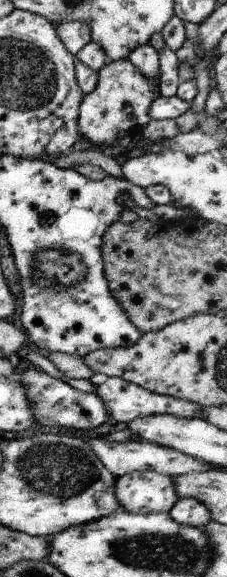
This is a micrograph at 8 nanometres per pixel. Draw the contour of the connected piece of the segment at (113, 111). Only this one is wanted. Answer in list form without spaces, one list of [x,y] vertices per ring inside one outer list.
[[[129,58],[110,61],[98,70],[98,81],[92,93],[82,97],[79,107],[78,129],[81,136],[85,136],[95,146],[112,146],[113,150],[120,149],[118,141],[124,137],[141,138],[144,126],[152,119],[149,114],[152,102],[160,96],[158,82],[148,79]]]

